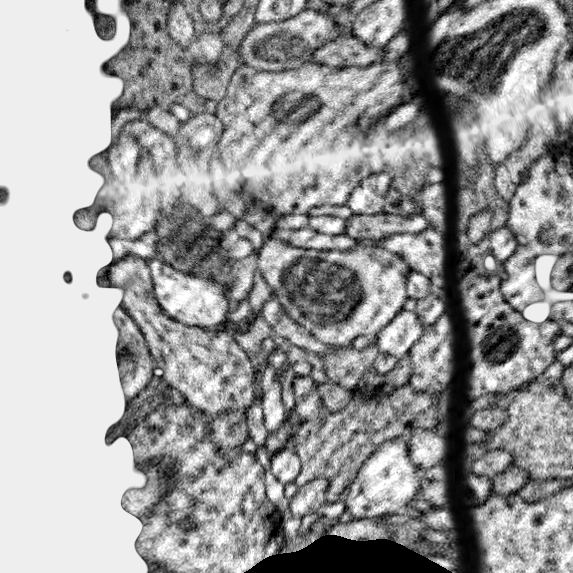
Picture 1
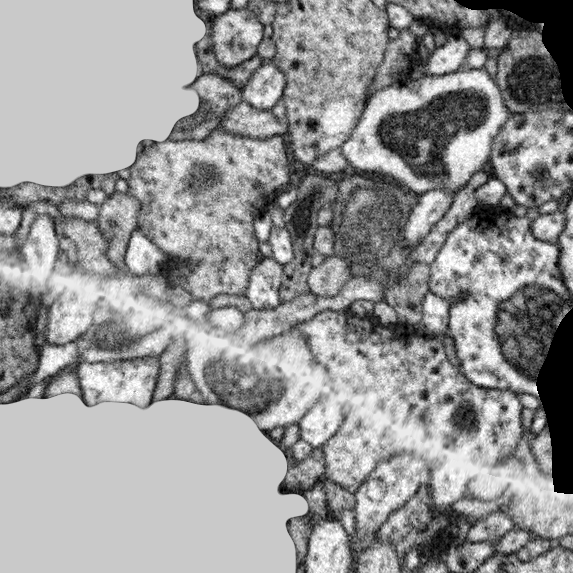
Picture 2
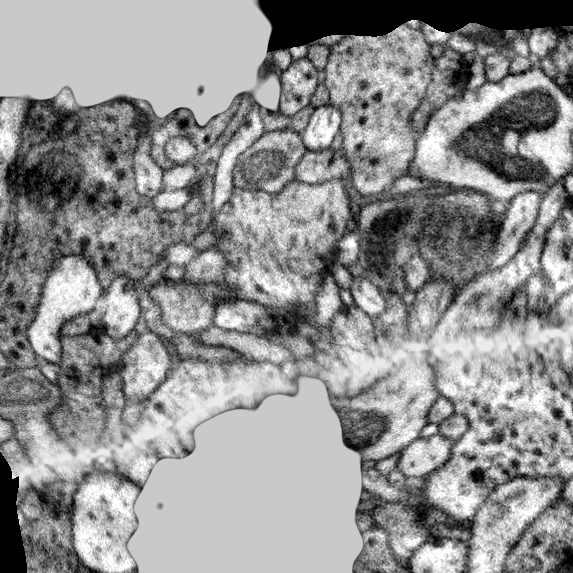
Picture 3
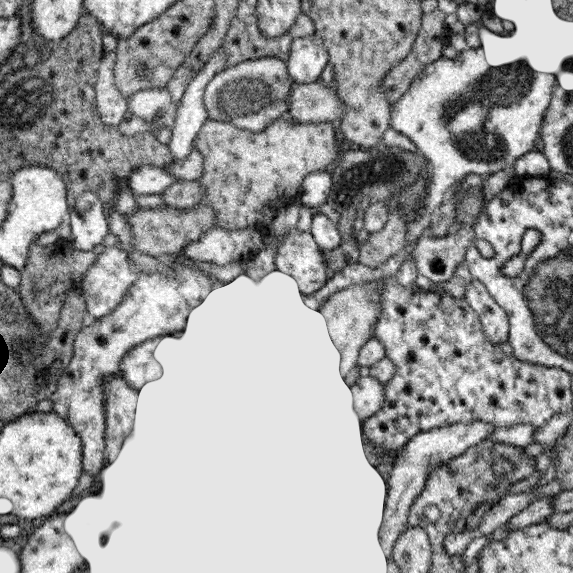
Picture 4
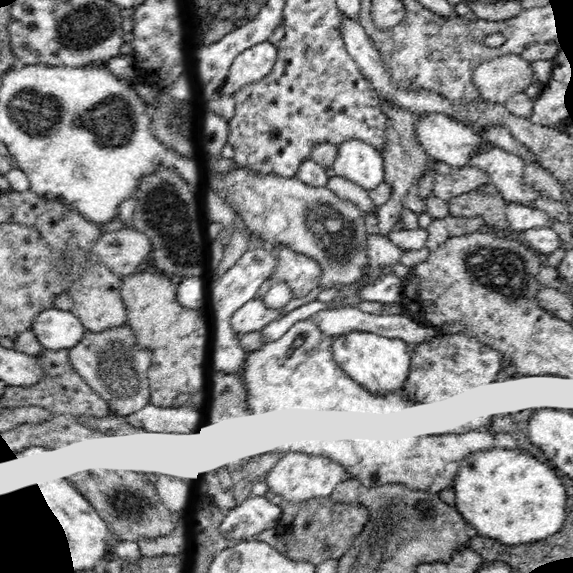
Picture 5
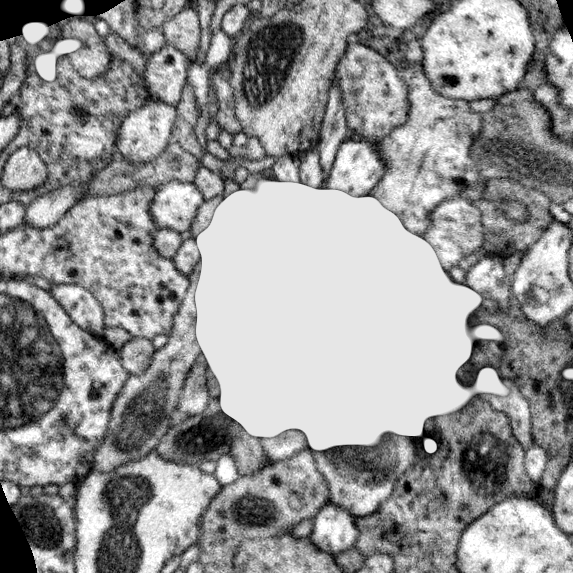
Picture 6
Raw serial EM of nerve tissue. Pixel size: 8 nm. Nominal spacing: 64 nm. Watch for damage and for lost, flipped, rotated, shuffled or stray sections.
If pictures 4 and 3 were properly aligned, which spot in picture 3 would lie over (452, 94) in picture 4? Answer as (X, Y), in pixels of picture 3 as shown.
(481, 126)

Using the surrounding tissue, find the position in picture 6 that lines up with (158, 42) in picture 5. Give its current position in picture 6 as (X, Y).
(56, 463)

